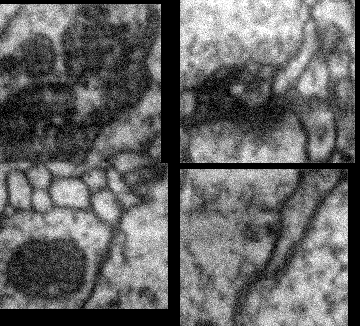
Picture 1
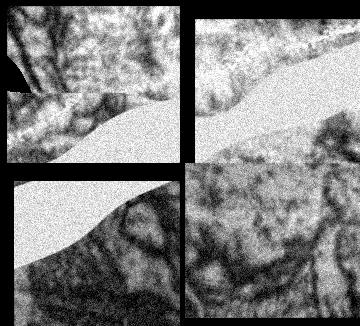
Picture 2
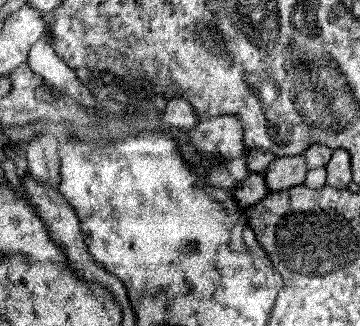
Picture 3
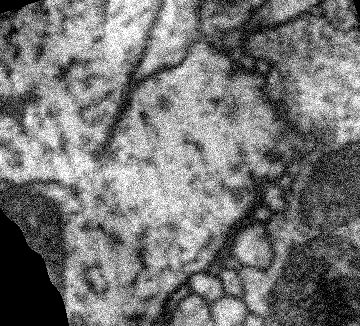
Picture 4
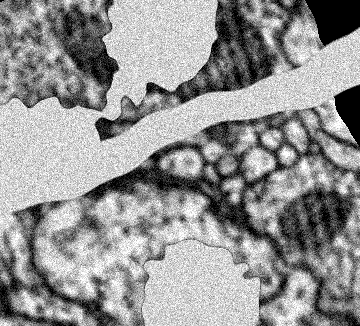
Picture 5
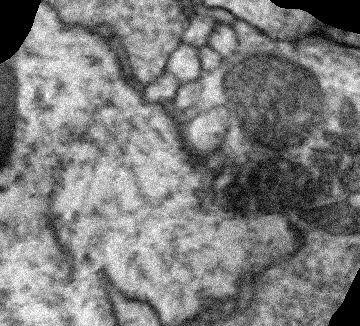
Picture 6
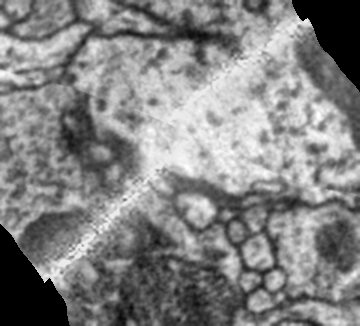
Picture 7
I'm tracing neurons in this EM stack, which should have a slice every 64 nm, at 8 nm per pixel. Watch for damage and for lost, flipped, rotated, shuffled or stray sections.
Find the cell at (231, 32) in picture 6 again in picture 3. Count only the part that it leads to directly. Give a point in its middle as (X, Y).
(338, 171)

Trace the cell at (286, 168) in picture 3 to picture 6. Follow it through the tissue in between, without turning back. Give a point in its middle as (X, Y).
(183, 64)

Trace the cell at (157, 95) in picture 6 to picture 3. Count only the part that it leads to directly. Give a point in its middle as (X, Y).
(250, 191)

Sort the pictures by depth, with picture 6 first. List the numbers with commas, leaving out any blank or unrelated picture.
6, 4, 2, 7, 5, 1, 3

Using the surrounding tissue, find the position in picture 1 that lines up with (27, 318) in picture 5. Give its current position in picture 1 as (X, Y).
(337, 179)

